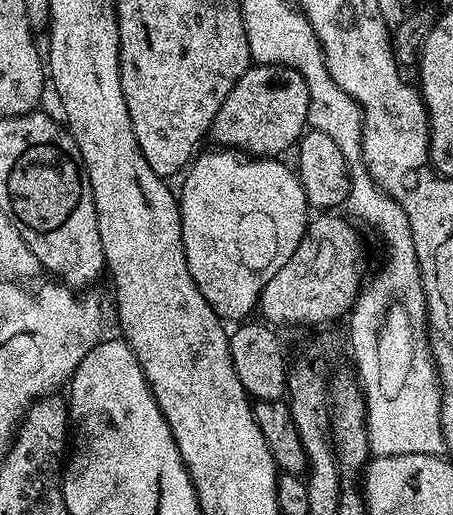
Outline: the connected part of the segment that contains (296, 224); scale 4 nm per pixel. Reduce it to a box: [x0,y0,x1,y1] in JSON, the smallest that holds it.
[177,149,309,321]

